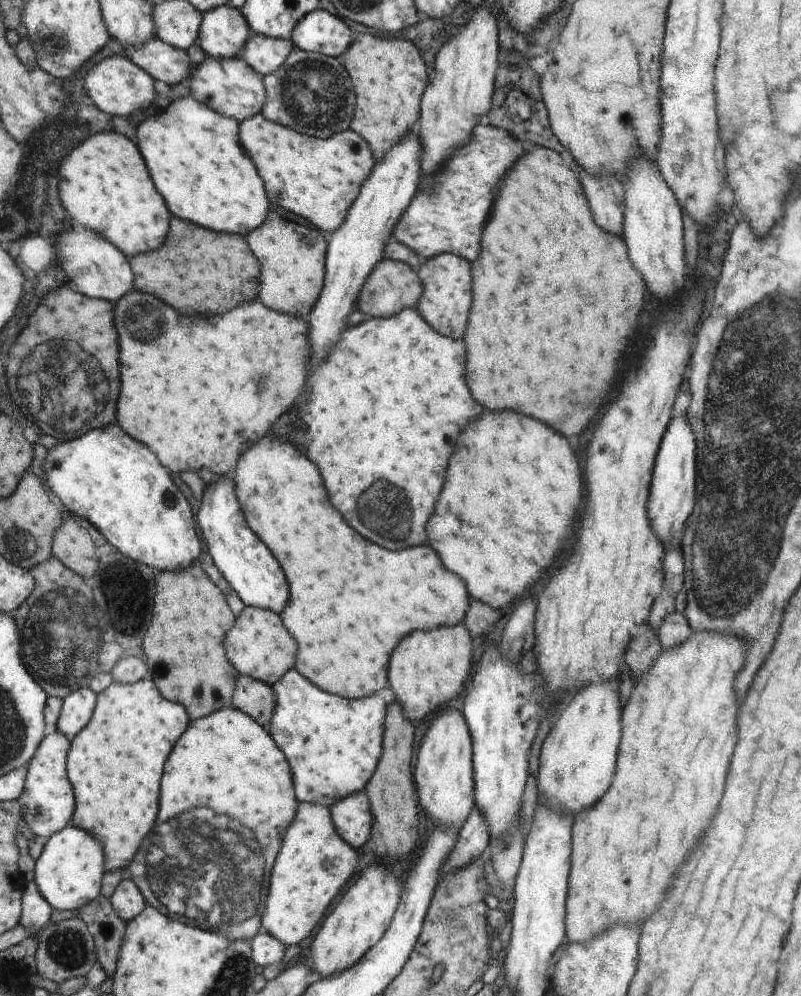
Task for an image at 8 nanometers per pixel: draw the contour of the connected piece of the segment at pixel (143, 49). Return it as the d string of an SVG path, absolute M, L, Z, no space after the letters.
M154 38L139 47L124 47L130 54L131 61L145 70L153 79L162 80L166 84L178 84L184 78L193 76L196 65L190 63L185 50L173 47L167 42Z

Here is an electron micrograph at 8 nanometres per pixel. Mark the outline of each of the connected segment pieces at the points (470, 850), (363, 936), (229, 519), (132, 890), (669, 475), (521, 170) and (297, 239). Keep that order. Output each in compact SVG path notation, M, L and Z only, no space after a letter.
M475 806L469 820L464 824L464 828L459 830L449 857L446 857L442 862L437 876L438 885L450 873L455 873L457 870L476 863L484 856L489 844L490 835L486 821Z
M376 862L350 886L336 908L326 915L316 938L312 940L306 964L309 964L314 973L327 979L338 972L350 969L358 961L362 961L368 951L380 942L388 932L400 904L401 893L395 884L398 879L399 874L393 870L393 866Z
M224 476L224 480L208 485L200 500L198 524L202 527L208 552L216 568L246 607L268 609L280 615L284 612L282 608L288 604L288 582L272 551L246 522L233 488L233 480Z
M129 877L120 881L110 898L114 912L124 921L136 918L146 908L147 902L140 889Z
M686 375L680 384L678 398L674 401L671 410L672 420L667 424L668 432L664 434L658 456L656 456L656 466L652 470L654 472L652 488L646 504L651 529L666 550L681 544L686 521L690 518L696 504L696 442L688 426L688 420L684 416L688 406L690 406L690 385Z
M536 147L534 152L525 152L516 161L514 170L506 176L506 186L502 186L502 198L498 198L498 210L494 210L494 218L490 220L490 226L486 226L486 238L482 238L482 258L474 262L474 278L478 278L474 294L478 294L478 302L474 302L474 318L470 318L470 334L466 334L464 342L470 342L470 390L474 390L474 398L478 398L482 406L496 412L514 410L520 414L528 414L546 422L562 436L572 436L584 432L586 424L594 418L612 386L616 362L628 346L628 340L638 324L638 314L642 312L644 282L642 275L634 270L628 260L626 244L618 236L606 234L594 224L592 212L588 210L588 200L582 192L580 182L576 180L568 158L552 149Z
M275 210L258 229L245 238L261 265L261 290L258 300L273 311L308 317L320 300L324 288L326 240L318 228L296 224L289 214Z

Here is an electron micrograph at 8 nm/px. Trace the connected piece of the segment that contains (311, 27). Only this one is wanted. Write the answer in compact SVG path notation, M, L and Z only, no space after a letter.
M324 9L306 15L298 26L295 27L294 34L290 40L298 49L302 49L303 51L316 51L329 57L340 56L350 46L350 42L352 42L348 26Z

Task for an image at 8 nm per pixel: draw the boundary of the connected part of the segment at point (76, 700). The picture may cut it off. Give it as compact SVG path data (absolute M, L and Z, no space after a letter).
M89 687L74 690L64 697L55 730L72 740L88 724L96 701L97 694Z

